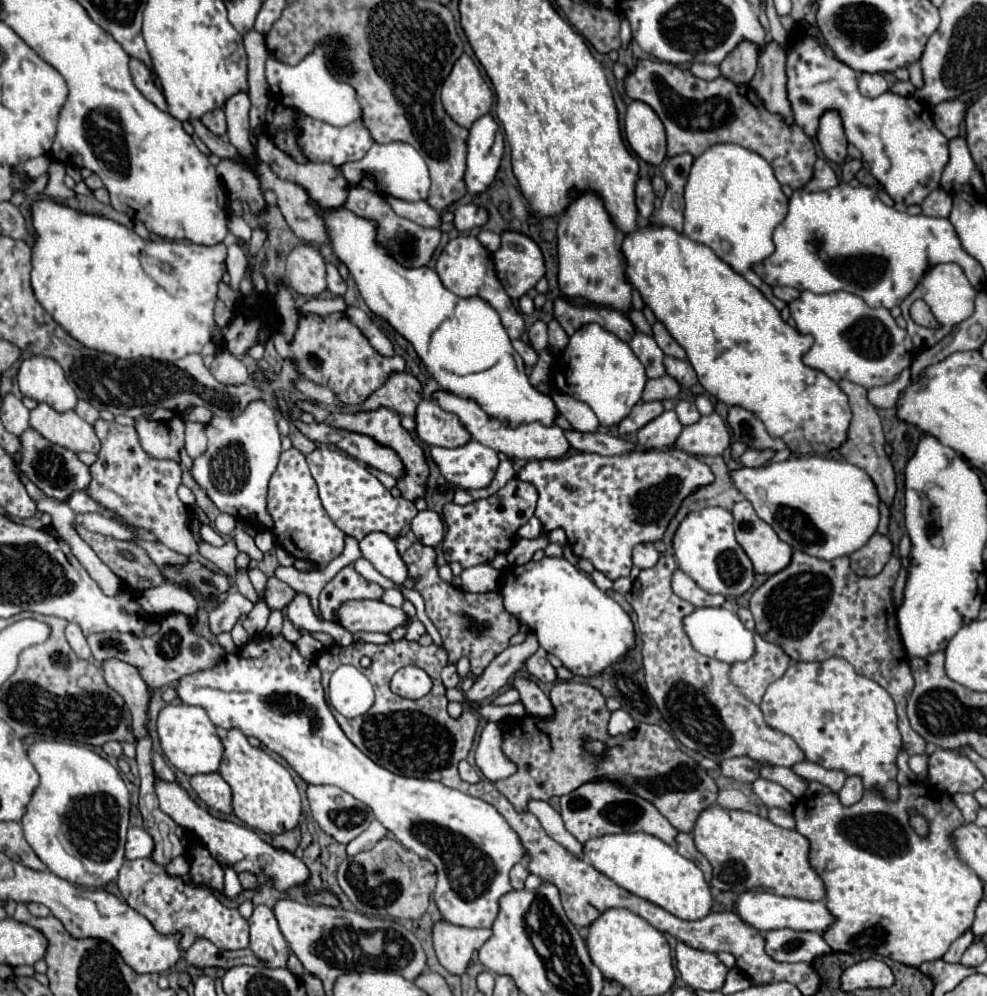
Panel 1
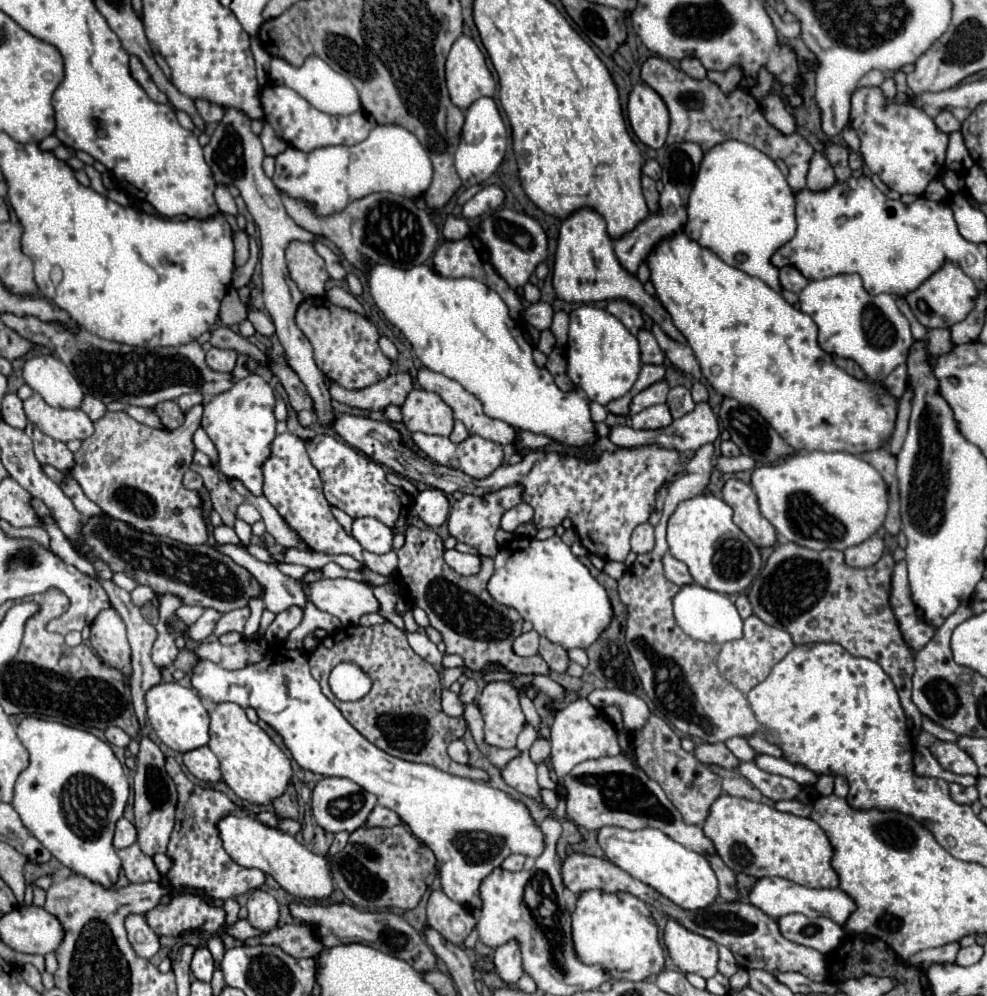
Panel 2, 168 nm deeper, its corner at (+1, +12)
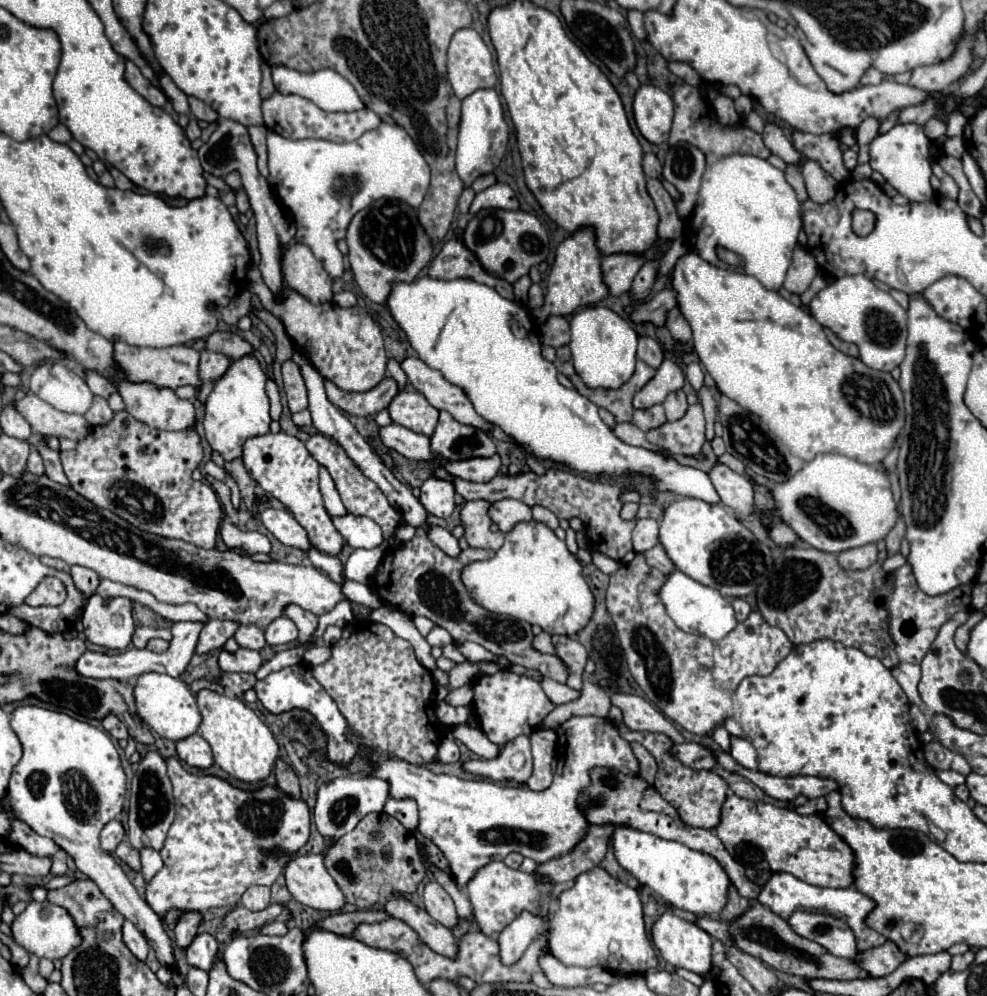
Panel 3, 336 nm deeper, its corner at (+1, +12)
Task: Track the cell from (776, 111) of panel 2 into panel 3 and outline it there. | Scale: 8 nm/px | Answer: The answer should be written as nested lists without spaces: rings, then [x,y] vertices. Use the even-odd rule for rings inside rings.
[[[768,122],[766,128],[764,128],[764,132],[762,132],[762,138],[764,138],[764,144],[772,150],[772,154],[780,156],[786,164],[796,164],[800,160],[800,154],[794,148],[792,140],[786,138],[784,130],[778,124]]]

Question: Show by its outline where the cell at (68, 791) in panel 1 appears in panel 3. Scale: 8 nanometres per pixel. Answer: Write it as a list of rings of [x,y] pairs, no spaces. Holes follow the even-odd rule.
[[[18,706],[12,712],[10,724],[24,748],[24,756],[16,764],[8,788],[12,816],[26,822],[36,834],[54,840],[56,846],[74,860],[76,868],[100,888],[112,906],[124,914],[126,920],[134,922],[156,950],[156,958],[164,966],[174,966],[170,938],[160,916],[152,912],[136,892],[114,856],[100,848],[100,832],[122,812],[126,796],[126,776],[110,736],[68,714],[38,706]]]

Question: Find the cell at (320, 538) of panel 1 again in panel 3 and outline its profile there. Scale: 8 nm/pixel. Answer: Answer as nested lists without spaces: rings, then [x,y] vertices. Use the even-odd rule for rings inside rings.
[[[286,432],[278,434],[264,434],[246,440],[244,444],[244,466],[248,468],[250,476],[276,500],[280,500],[288,512],[296,518],[296,522],[308,532],[310,544],[318,548],[324,554],[338,556],[344,548],[344,538],[340,532],[336,532],[336,526],[332,524],[330,514],[324,508],[324,500],[320,496],[318,488],[318,462],[310,456],[304,442],[300,442],[296,436],[290,436]]]

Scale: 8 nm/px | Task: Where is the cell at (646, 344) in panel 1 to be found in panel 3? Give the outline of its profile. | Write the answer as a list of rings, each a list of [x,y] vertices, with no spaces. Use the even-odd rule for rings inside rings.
[[[640,336],[638,338],[638,358],[644,360],[648,366],[658,368],[662,364],[662,360],[664,360],[664,354],[662,354],[660,344],[654,338]]]

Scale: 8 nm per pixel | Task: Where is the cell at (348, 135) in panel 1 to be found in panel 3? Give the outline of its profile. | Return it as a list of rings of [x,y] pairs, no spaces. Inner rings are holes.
[[[274,92],[270,98],[262,100],[262,114],[264,114],[264,124],[268,130],[272,130],[284,138],[290,138],[290,140],[324,138],[330,142],[352,142],[352,140],[360,138],[364,132],[368,132],[380,124],[380,118],[370,108],[362,108],[358,112],[326,114],[318,106],[314,106],[310,100],[296,96],[296,94],[282,94],[282,92]]]

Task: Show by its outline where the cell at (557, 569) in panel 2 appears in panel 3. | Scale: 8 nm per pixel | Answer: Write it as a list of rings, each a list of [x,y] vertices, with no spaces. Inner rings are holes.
[[[534,520],[516,524],[492,560],[466,566],[462,582],[486,610],[538,624],[548,634],[576,636],[592,620],[594,596],[582,576],[582,564],[568,552],[566,542]]]

